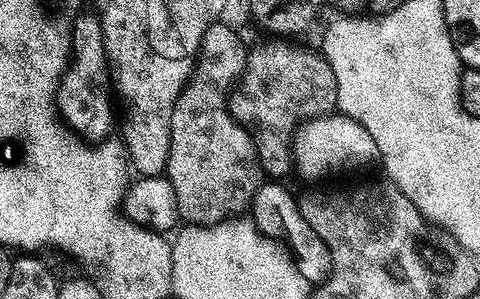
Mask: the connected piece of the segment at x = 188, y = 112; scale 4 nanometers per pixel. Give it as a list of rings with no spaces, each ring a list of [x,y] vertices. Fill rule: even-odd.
[[[225,21],[212,23],[207,29],[207,33],[203,33],[203,41],[197,50],[197,61],[193,64],[193,71],[189,74],[189,80],[185,83],[184,89],[179,93],[179,97],[175,101],[175,109],[171,113],[171,149],[169,150],[169,166],[167,168],[167,178],[171,181],[171,185],[175,189],[175,201],[177,202],[177,214],[186,224],[196,225],[199,227],[210,227],[212,223],[223,223],[230,217],[237,217],[242,214],[241,211],[250,202],[256,200],[257,189],[263,182],[263,172],[260,163],[257,161],[257,150],[253,144],[253,138],[249,136],[249,132],[245,128],[240,127],[233,119],[233,115],[229,112],[229,96],[240,80],[241,74],[245,71],[245,60],[247,58],[247,46],[241,40],[241,35],[233,27],[228,27]]]

